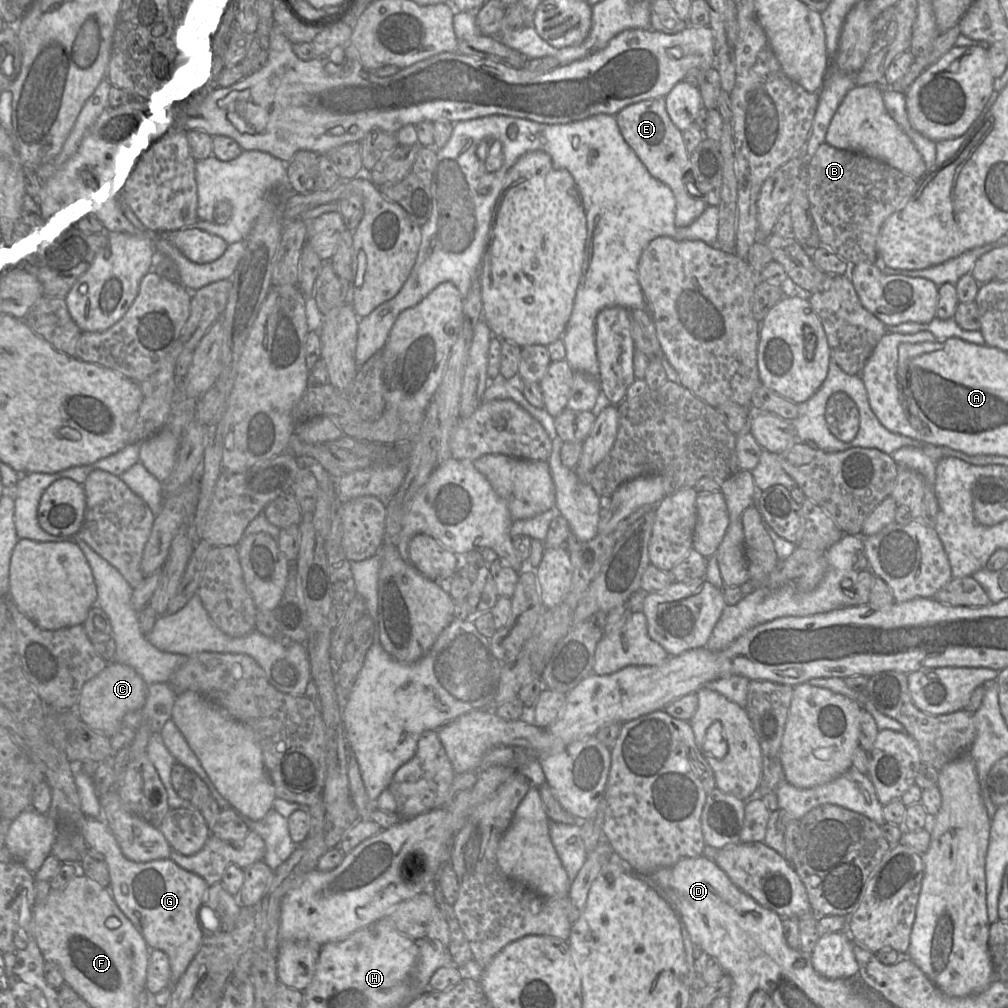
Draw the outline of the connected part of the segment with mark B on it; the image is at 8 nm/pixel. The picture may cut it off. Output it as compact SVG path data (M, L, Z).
M821 144L808 167L808 200L820 242L854 265L877 261L876 240L884 222L914 195L919 180L862 154Z

